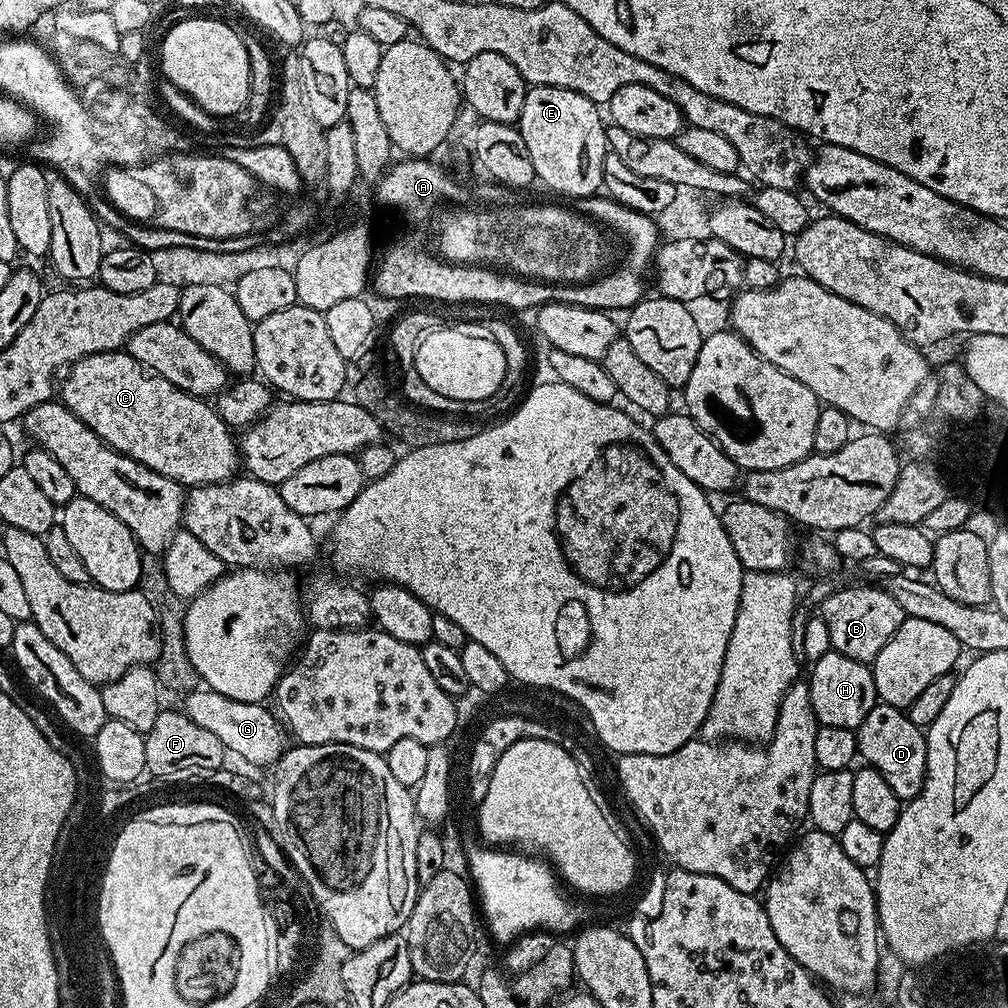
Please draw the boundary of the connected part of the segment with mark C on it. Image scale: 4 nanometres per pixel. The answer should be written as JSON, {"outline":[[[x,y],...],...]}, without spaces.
{"outline":[[[127,351],[99,352],[84,356],[69,367],[66,375],[61,403],[116,452],[134,458],[142,466],[162,474],[167,480],[175,480],[181,486],[222,483],[237,475],[242,464],[238,440],[233,429],[222,422],[215,407],[207,399],[191,396],[189,392],[175,388],[166,382],[166,378],[157,372],[151,372]]]}

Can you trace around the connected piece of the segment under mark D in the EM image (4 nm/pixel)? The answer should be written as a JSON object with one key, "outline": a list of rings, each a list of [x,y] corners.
{"outline":[[[877,702],[874,710],[870,710],[866,718],[862,718],[859,728],[855,729],[855,734],[859,759],[867,767],[878,769],[882,778],[886,778],[890,790],[894,790],[900,801],[913,800],[926,782],[928,737],[925,729],[914,726],[905,709]]]}

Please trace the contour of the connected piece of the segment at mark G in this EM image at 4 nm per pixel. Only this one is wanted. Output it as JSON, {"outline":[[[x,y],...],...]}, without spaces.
{"outline":[[[211,690],[203,691],[192,692],[185,698],[182,704],[184,713],[194,722],[198,722],[198,726],[203,726],[204,729],[210,730],[210,734],[215,734],[218,742],[222,742],[222,746],[231,755],[233,752],[234,755],[241,756],[248,764],[275,765],[286,750],[286,732],[277,713],[271,707],[264,708],[268,706],[263,703],[238,702]]]}

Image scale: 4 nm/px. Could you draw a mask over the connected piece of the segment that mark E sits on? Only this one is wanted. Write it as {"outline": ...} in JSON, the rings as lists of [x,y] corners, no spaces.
{"outline":[[[558,86],[529,87],[526,102],[522,102],[522,114],[518,127],[522,134],[522,142],[526,142],[526,150],[530,150],[530,162],[534,162],[536,180],[546,187],[561,192],[564,196],[594,196],[601,191],[604,183],[604,163],[610,154],[606,120],[601,109],[590,98],[578,94],[574,90],[562,90]]]}

